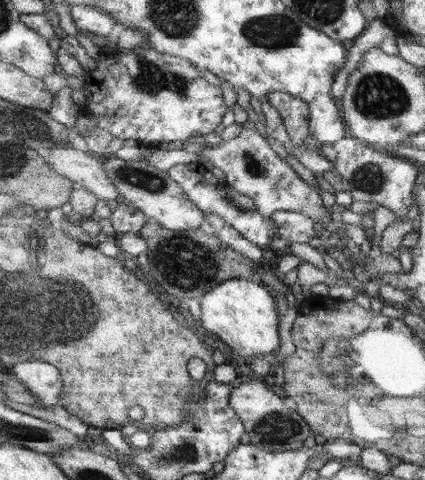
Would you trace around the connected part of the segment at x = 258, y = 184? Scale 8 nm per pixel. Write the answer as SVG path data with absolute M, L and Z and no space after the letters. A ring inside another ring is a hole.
M254 126L244 127L239 137L222 141L217 146L203 147L199 159L211 161L225 174L228 186L235 187L240 193L254 198L258 211L264 217L272 217L276 211L297 211L315 219L317 225L322 217L328 217L324 201L316 186L308 185L280 155L270 147L268 139Z

